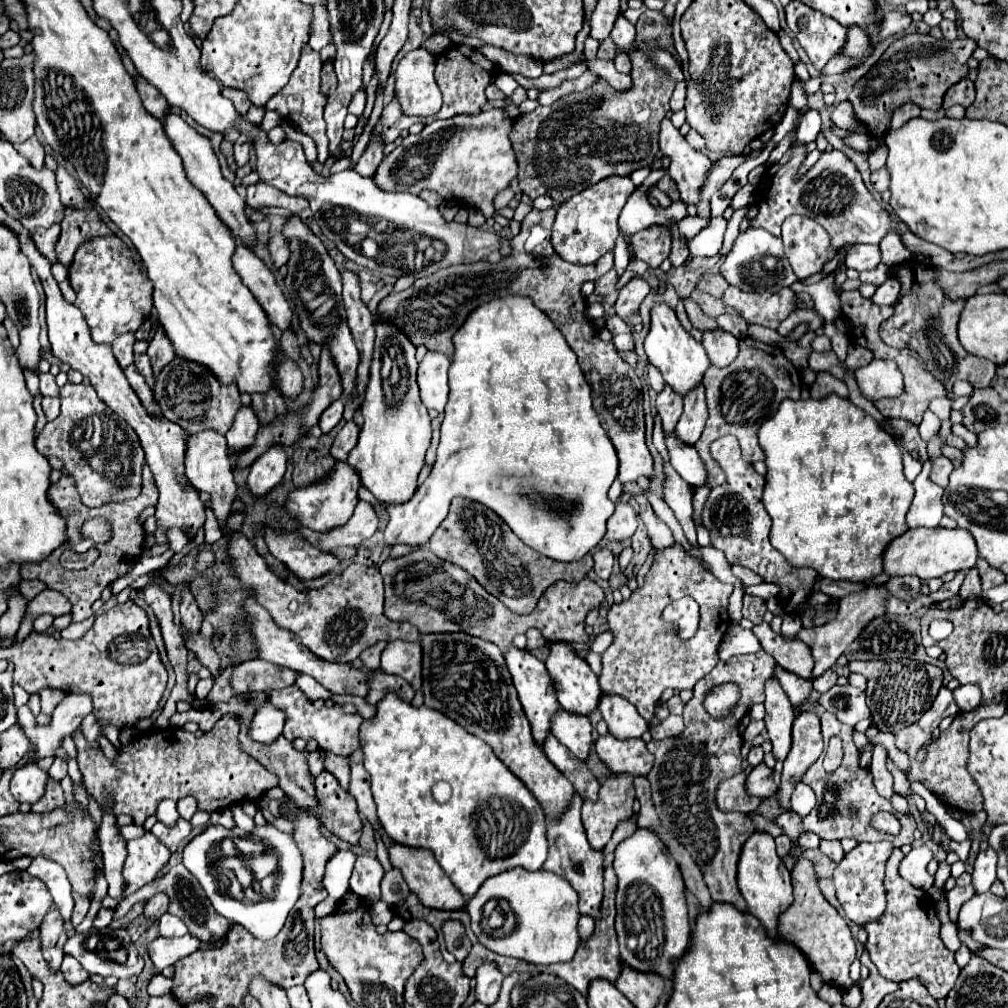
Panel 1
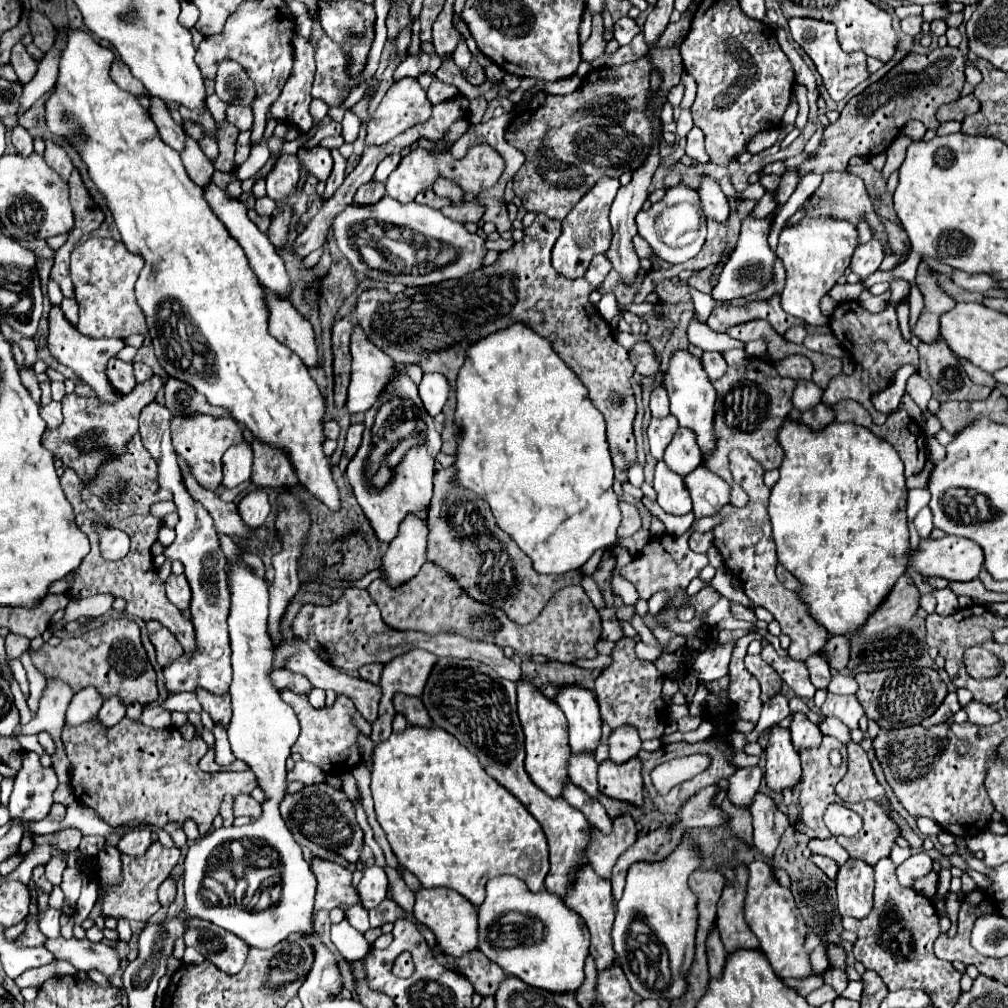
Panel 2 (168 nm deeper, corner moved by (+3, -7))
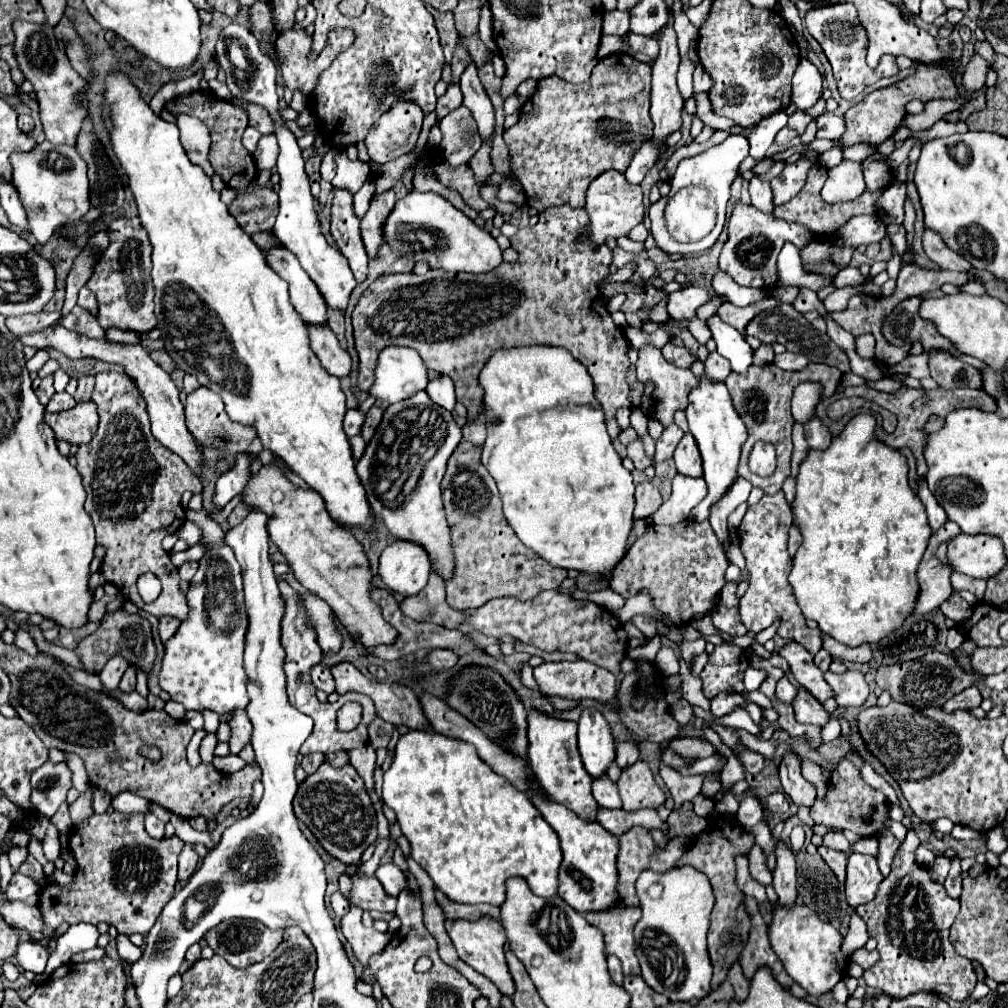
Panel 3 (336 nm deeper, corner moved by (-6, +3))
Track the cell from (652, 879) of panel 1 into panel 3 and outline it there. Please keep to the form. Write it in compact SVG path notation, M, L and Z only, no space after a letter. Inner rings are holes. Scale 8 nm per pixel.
M691 866L669 868L665 872L645 870L637 878L637 896L641 906L641 918L637 920L633 934L635 934L635 954L641 964L641 978L659 994L665 994L669 1000L683 1000L689 1002L693 998L703 998L709 994L711 984L711 960L707 952L707 930L711 910L715 906L715 896L711 892L711 884L707 876Z

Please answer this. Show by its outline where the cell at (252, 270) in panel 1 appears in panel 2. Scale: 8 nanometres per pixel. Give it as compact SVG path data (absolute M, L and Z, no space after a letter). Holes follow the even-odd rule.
M266 290L266 302L268 302L268 308L270 308L270 334L278 342L282 342L284 346L288 346L294 354L298 354L300 360L306 366L310 366L310 368L318 366L318 346L316 346L316 336L314 336L314 330L312 330L310 322L288 300L278 298L270 290Z

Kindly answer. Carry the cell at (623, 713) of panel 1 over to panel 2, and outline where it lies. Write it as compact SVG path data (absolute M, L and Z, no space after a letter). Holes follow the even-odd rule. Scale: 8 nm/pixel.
M622 726L610 734L608 746L610 746L610 760L616 764L624 764L640 752L642 742L638 738L638 732L632 730L632 726Z

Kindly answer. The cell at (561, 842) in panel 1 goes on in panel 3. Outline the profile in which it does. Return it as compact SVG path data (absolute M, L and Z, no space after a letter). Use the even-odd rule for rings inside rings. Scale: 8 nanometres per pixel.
M617 902L603 912L585 912L589 924L595 924L605 936L605 952L615 954L623 964L623 974L639 974L639 962L635 956L635 940L631 926L639 920L639 908Z

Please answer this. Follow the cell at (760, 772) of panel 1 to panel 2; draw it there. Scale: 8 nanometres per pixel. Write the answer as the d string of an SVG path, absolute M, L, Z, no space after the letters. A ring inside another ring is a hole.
M756 794L750 808L754 822L754 846L768 858L774 856L774 850L780 842L782 832L790 826L788 818L774 806L772 798L766 794Z

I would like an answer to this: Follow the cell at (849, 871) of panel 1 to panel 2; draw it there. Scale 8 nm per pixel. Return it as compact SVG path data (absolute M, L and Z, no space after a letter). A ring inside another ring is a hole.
M850 858L840 866L836 877L836 893L840 916L866 918L872 910L874 870L862 860Z

